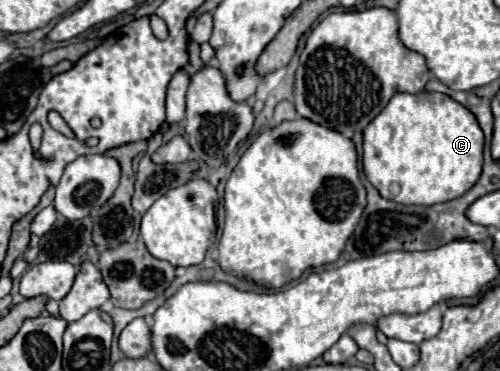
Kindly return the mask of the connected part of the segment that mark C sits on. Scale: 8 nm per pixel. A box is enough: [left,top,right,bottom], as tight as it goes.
[362,94,484,206]

